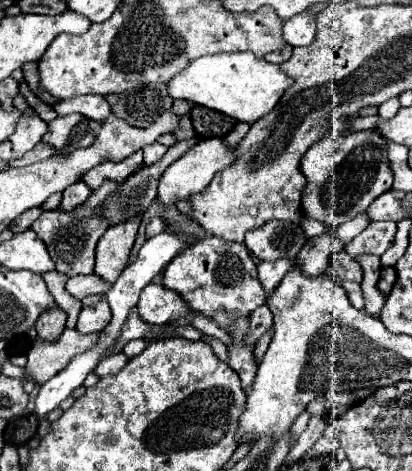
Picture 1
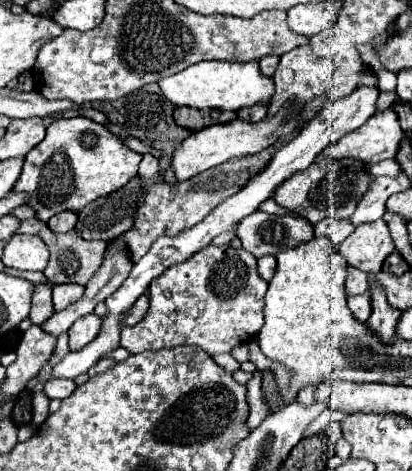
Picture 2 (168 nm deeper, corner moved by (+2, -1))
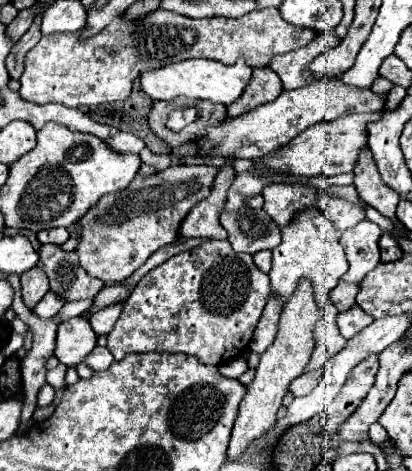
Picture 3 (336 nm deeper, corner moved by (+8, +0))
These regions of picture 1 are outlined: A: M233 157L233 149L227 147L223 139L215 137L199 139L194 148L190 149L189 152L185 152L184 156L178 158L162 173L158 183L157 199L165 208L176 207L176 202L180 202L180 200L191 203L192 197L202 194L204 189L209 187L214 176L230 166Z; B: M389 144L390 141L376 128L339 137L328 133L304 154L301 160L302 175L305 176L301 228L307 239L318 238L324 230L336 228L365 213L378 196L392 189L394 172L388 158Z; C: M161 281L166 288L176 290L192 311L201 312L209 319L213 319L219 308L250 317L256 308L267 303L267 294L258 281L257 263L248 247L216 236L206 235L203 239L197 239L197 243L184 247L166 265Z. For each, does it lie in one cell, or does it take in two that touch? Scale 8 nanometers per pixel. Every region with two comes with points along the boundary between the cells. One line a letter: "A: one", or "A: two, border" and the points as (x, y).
A: one
B: two, border (303, 215), (317, 219), (326, 228)
C: one

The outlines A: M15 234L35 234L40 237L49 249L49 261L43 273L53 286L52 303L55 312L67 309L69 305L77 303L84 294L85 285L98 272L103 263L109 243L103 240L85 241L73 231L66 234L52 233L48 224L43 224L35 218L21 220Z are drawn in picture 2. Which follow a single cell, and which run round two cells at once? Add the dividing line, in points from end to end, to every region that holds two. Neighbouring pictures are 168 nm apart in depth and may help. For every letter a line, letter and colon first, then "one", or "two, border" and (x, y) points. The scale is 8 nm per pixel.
A: two, border (52, 285), (57, 283), (77, 283), (84, 286)

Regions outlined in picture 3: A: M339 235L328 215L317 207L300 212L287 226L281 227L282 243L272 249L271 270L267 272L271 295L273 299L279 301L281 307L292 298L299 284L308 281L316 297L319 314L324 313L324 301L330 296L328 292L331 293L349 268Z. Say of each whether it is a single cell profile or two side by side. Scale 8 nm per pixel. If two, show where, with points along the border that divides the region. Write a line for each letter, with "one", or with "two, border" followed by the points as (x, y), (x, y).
A: one

